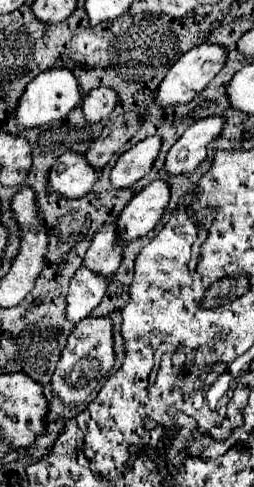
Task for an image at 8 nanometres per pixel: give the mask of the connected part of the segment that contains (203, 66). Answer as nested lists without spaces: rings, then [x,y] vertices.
[[[199,44],[199,46],[191,48],[167,72],[165,80],[159,86],[157,102],[161,106],[177,106],[177,104],[191,102],[219,74],[219,70],[225,66],[225,60],[227,60],[227,50],[223,46],[219,46],[219,44]]]

